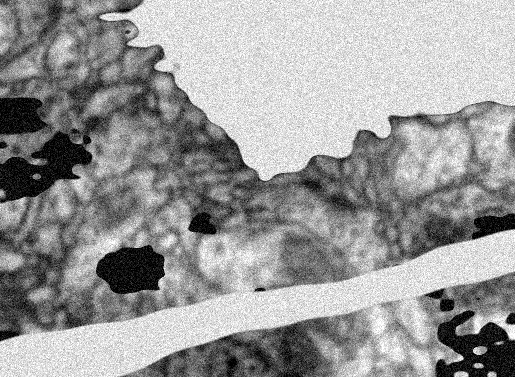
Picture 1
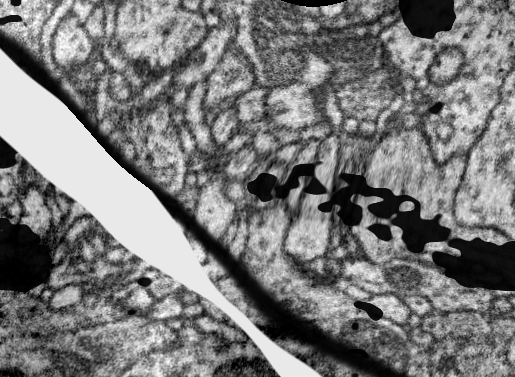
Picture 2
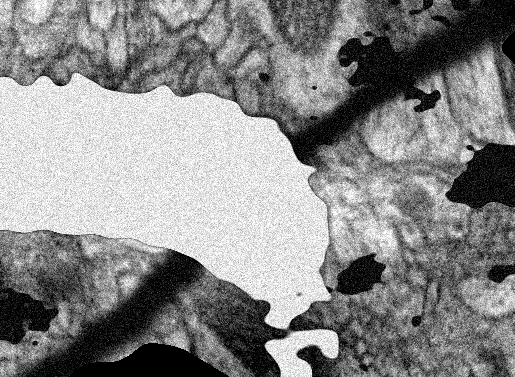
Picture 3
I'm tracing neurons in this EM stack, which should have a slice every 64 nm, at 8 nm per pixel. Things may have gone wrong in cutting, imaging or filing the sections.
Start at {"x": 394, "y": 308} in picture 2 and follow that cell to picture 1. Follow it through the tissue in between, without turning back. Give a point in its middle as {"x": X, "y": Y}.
{"x": 419, "y": 324}

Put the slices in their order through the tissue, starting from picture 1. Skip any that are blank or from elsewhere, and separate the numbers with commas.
1, 3, 2

